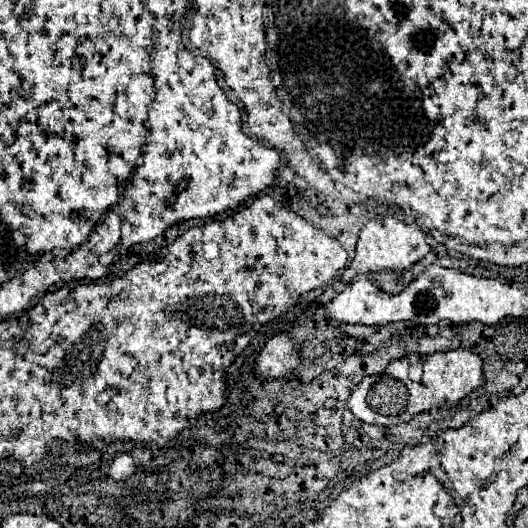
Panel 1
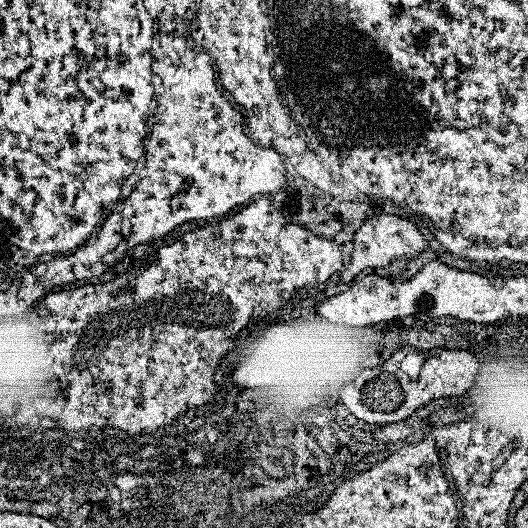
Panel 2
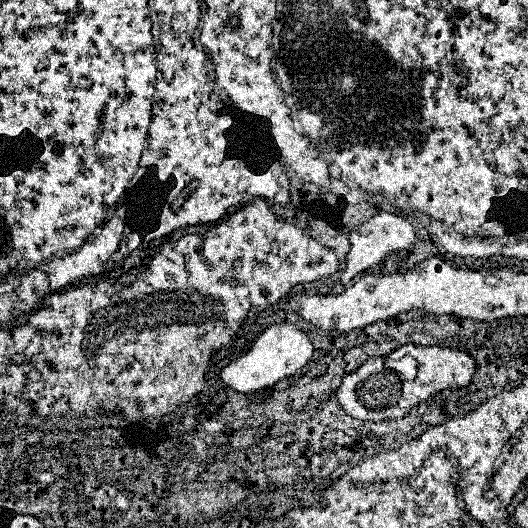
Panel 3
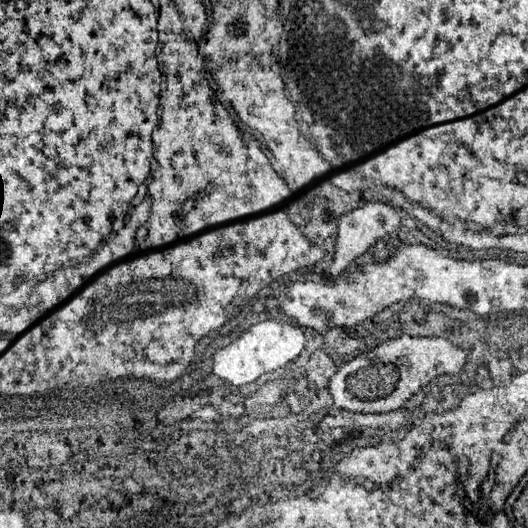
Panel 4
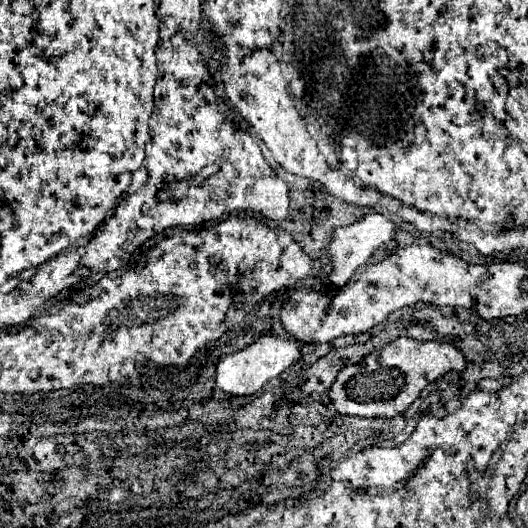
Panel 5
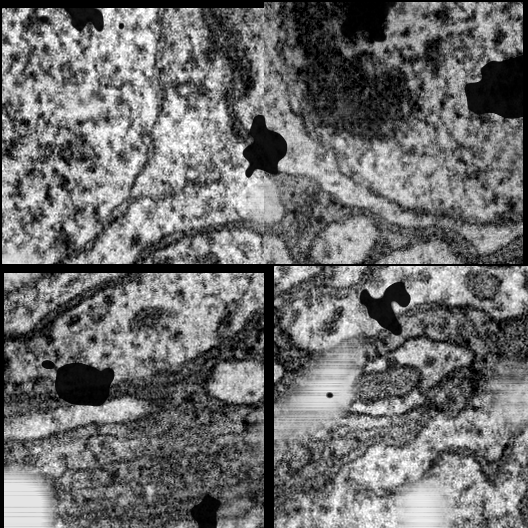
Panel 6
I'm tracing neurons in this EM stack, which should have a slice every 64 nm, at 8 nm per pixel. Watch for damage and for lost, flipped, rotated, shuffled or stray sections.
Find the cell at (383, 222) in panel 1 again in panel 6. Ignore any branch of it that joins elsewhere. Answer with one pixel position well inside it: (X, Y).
(342, 247)

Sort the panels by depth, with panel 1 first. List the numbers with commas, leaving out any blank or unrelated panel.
1, 2, 3, 4, 5, 6

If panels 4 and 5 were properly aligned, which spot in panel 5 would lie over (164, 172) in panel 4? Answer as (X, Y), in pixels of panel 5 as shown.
(159, 163)

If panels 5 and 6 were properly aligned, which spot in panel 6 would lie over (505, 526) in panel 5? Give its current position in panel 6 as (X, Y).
(515, 527)

